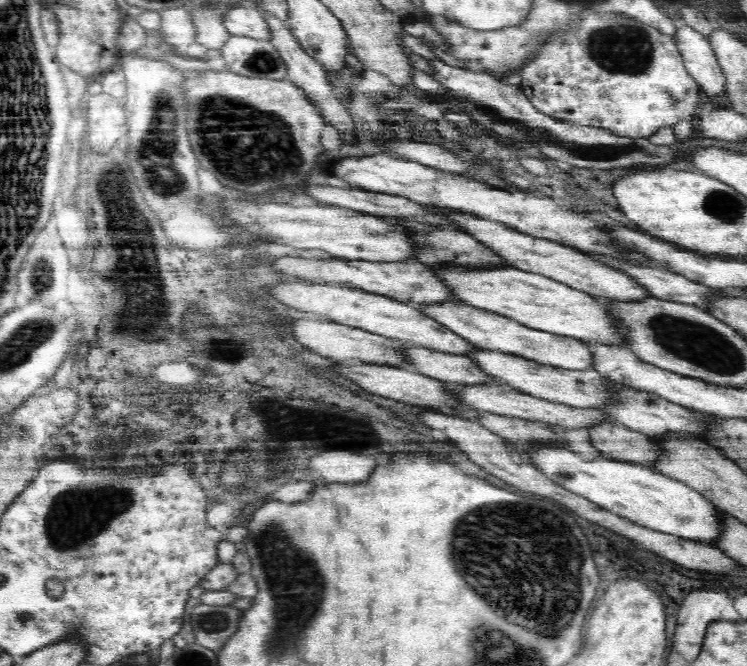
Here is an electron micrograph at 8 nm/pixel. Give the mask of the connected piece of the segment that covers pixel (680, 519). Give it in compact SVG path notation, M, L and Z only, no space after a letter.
M532 446L528 450L528 454L532 454L538 460L532 463L548 478L552 478L552 482L596 502L598 506L614 514L620 514L622 518L628 518L634 524L642 524L658 532L712 545L721 536L722 511L697 490L654 468L602 456L594 460L583 458L579 453L557 446Z

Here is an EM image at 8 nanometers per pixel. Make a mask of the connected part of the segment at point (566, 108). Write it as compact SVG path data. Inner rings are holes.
M592 7L584 8L581 12L581 19L578 21L578 28L576 30L564 31L564 34L550 36L550 40L546 41L544 48L538 52L538 56L535 56L534 60L529 61L520 68L520 73L522 75L522 80L518 84L520 90L528 98L528 101L542 114L568 124L603 128L618 134L618 136L627 136L631 139L637 139L638 137L649 138L656 130L663 126L673 126L677 122L682 122L682 120L686 120L686 122L692 121L695 117L692 114L694 114L694 110L696 110L696 107L703 99L699 84L686 71L674 37L667 36L656 28L643 24L638 19L622 15L622 13L596 13Z

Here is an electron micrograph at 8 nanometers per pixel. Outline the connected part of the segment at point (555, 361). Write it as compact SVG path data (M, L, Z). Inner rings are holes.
M460 301L446 302L446 304L420 304L417 308L433 320L446 326L454 334L470 341L483 350L500 351L551 367L566 368L568 370L585 371L592 369L594 355L591 346L580 339L555 335L551 332L539 331L526 327L507 316L480 310Z

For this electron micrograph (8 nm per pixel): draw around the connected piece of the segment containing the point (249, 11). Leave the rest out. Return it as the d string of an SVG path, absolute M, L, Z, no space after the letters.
M234 6L224 16L224 27L230 35L248 36L254 39L271 41L271 31L266 19L258 8Z

